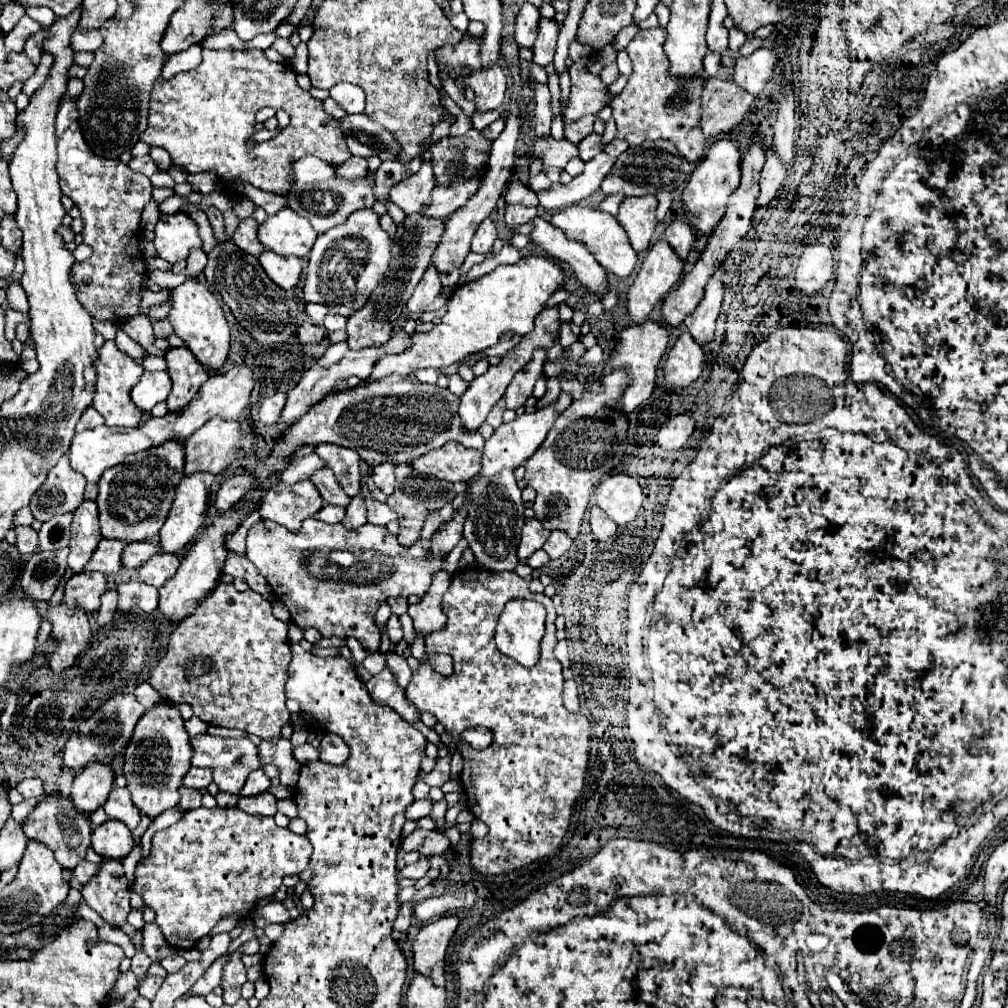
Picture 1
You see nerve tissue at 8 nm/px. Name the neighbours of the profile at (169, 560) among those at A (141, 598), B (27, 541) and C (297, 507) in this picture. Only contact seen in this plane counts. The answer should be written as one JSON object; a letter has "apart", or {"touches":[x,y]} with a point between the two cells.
{"A":{"touches":[148,584]},"B":"apart","C":"apart"}

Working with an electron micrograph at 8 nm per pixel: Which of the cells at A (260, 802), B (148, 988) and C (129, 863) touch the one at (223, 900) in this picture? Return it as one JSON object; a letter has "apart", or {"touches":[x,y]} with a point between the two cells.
{"A":{"touches":[253,814]},"B":"apart","C":{"touches":[134,874]}}

